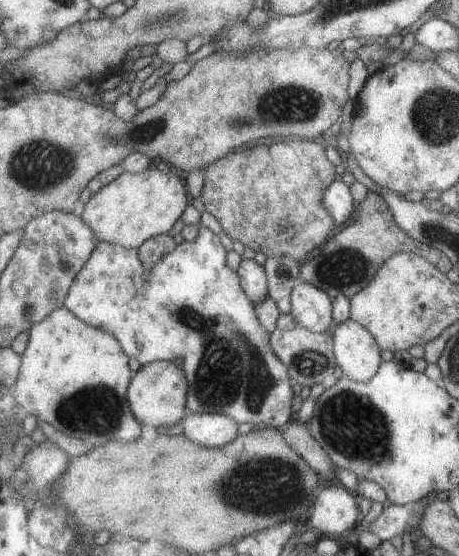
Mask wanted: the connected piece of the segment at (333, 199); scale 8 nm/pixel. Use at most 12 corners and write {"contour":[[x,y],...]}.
{"contour":[[335,178],[322,198],[337,225],[356,212],[350,188]]}

